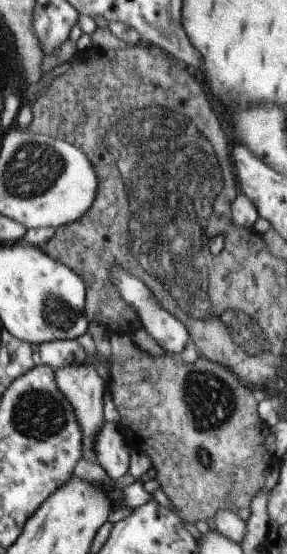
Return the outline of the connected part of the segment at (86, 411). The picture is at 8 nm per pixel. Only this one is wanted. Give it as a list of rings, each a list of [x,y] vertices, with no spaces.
[[[90,362],[84,365],[64,365],[55,370],[55,379],[58,389],[64,393],[64,397],[70,401],[76,421],[80,425],[80,433],[84,435],[83,443],[86,451],[94,451],[94,441],[100,429],[104,427],[104,389],[105,383],[100,377],[100,373],[94,369]]]

